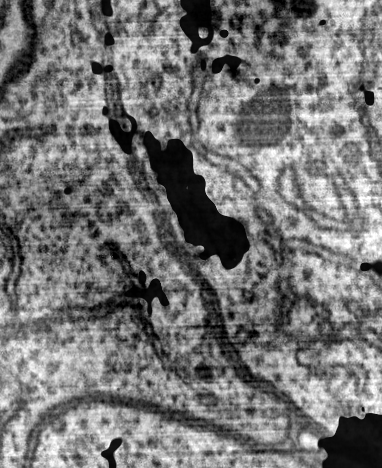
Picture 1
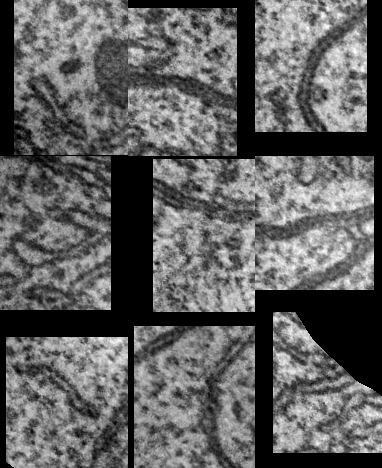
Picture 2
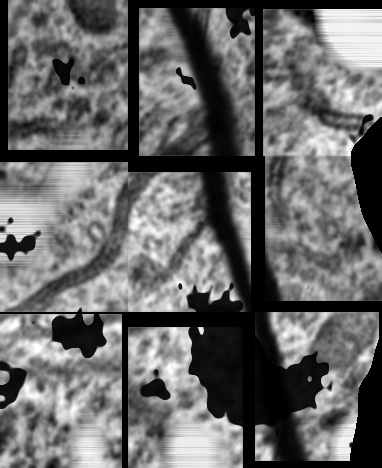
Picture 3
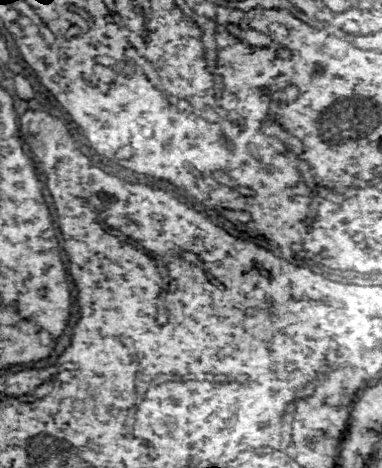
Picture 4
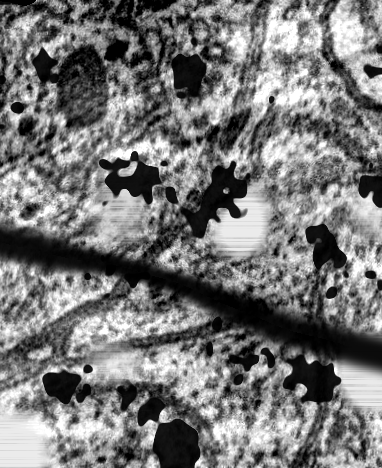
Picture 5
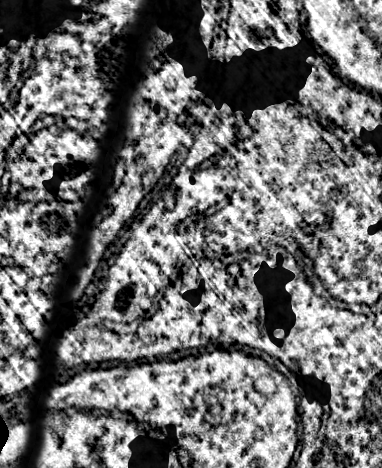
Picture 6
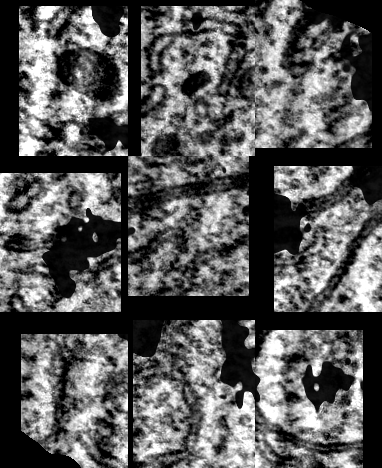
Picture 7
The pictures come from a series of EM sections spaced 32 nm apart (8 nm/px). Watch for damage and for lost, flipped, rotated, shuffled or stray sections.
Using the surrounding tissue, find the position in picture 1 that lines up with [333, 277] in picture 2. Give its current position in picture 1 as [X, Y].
[244, 443]

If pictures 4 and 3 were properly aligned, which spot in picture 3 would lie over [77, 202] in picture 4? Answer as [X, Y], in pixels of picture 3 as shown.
[146, 293]

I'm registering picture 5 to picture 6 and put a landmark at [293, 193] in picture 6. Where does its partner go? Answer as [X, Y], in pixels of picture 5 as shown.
[297, 224]

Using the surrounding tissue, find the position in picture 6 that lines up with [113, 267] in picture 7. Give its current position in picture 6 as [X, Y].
[210, 170]

